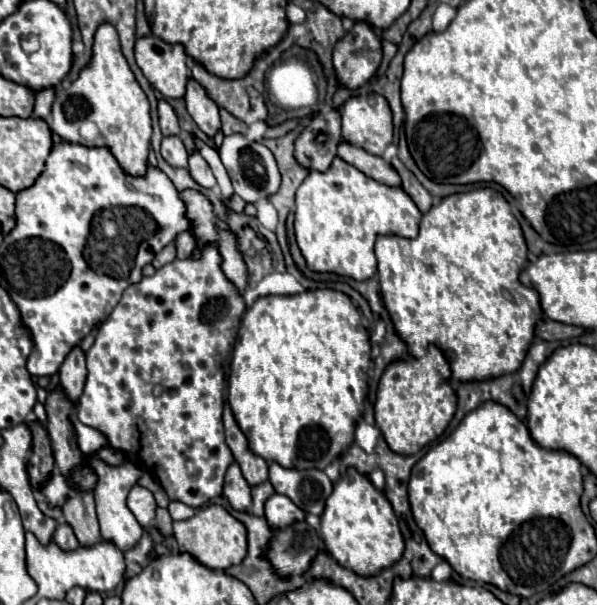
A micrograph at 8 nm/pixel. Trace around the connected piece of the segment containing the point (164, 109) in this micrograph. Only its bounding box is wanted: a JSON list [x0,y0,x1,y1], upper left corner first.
[158,100,180,136]

